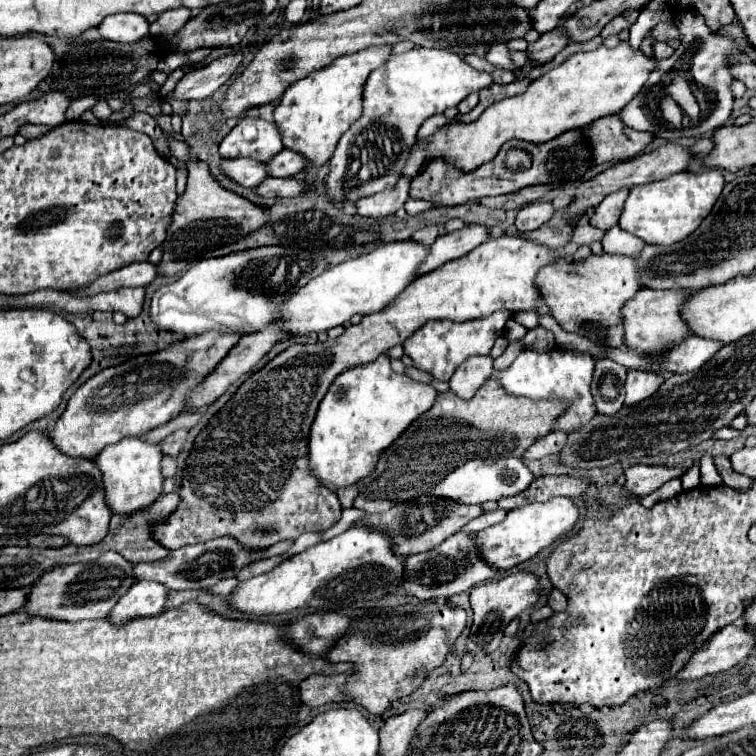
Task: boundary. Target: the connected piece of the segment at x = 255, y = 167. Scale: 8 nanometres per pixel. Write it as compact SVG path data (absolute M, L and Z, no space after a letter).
M221 159L221 173L231 181L251 189L267 177L267 173L263 171L263 163L255 159Z

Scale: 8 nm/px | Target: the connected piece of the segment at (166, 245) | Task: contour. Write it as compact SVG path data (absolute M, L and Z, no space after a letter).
M169 137L169 149L171 155L185 161L189 169L187 189L183 195L175 201L175 211L171 215L171 225L167 227L167 237L163 241L163 257L157 265L159 275L173 277L181 273L189 263L205 257L209 251L223 247L227 243L233 243L235 239L241 239L243 235L249 235L251 231L259 229L263 223L267 223L267 215L261 207L255 207L247 199L223 189L207 169L207 163L193 161L189 157L189 149L183 141L177 141L175 137Z

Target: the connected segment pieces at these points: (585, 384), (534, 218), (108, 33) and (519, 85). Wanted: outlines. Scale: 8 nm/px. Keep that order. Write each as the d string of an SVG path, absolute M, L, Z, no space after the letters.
M525 349L517 355L517 359L513 361L513 365L505 371L493 373L495 379L501 381L501 385L507 389L507 393L511 395L519 395L519 397L527 397L527 399L567 399L571 405L567 409L565 415L561 415L553 429L563 429L565 433L569 433L573 427L587 423L595 413L595 401L593 395L589 391L591 379L593 379L593 367L595 361L587 355L573 355L569 351L545 351L545 353L537 353L531 349Z
M529 203L527 207L523 207L517 217L515 217L515 227L517 231L533 231L537 227L541 227L543 223L547 223L551 219L551 215L555 213L551 203Z
M117 13L107 17L97 29L105 39L119 43L135 43L149 35L149 21L137 13Z
M523 79L523 81L515 81L515 83L511 83L511 85L493 85L493 87L483 89L483 91L479 93L479 103L477 103L477 107L475 107L473 111L469 111L467 115L457 115L451 123L455 123L455 121L459 121L459 123L461 123L461 121L463 121L463 123L475 121L491 103L501 101L503 97L511 97L511 95L523 93L529 83L531 83L529 79Z

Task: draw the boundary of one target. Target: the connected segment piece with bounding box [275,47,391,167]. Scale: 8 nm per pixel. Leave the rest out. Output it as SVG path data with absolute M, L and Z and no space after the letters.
M369 47L359 53L339 57L329 67L293 83L275 107L275 123L281 131L283 145L303 155L307 159L307 167L325 165L333 157L339 137L361 117L361 93L365 79L373 69L381 67L389 55L391 47Z

